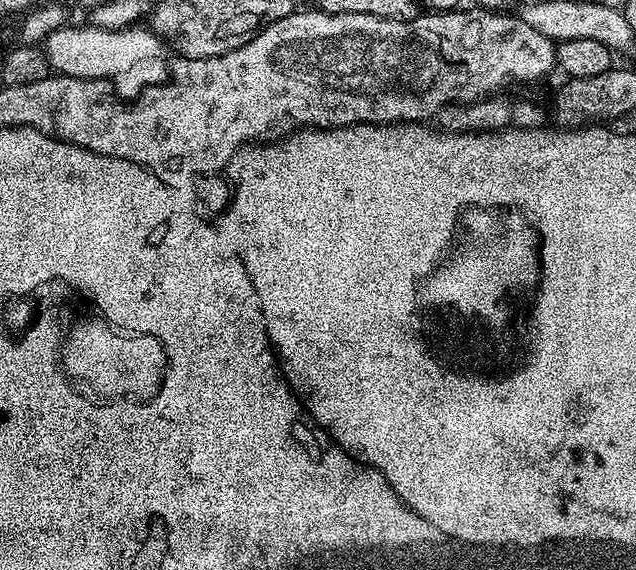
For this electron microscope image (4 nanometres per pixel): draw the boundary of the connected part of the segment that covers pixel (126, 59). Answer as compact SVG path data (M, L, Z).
M92 26L71 27L56 29L43 41L48 67L59 76L70 76L76 80L109 80L113 76L121 76L124 72L131 71L136 64L145 64L148 60L155 59L161 48L163 49L161 37L145 26L117 30L103 30Z

